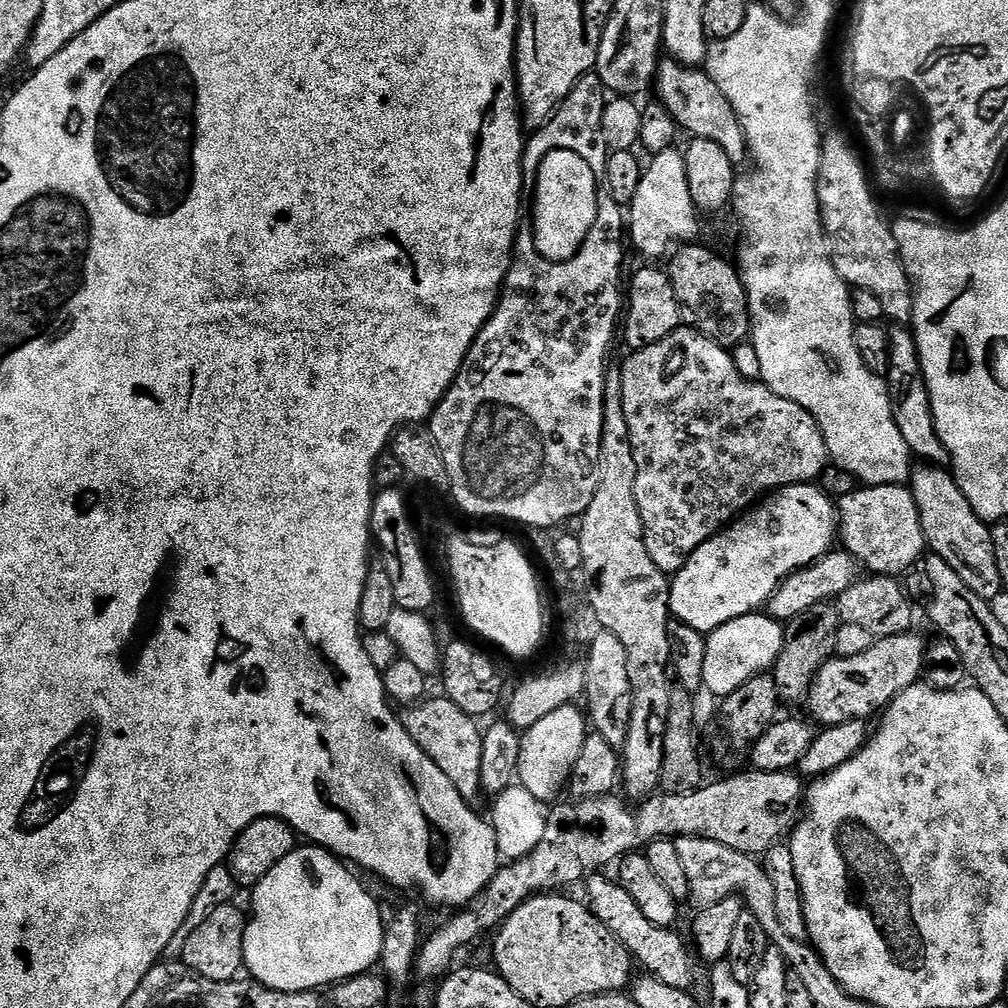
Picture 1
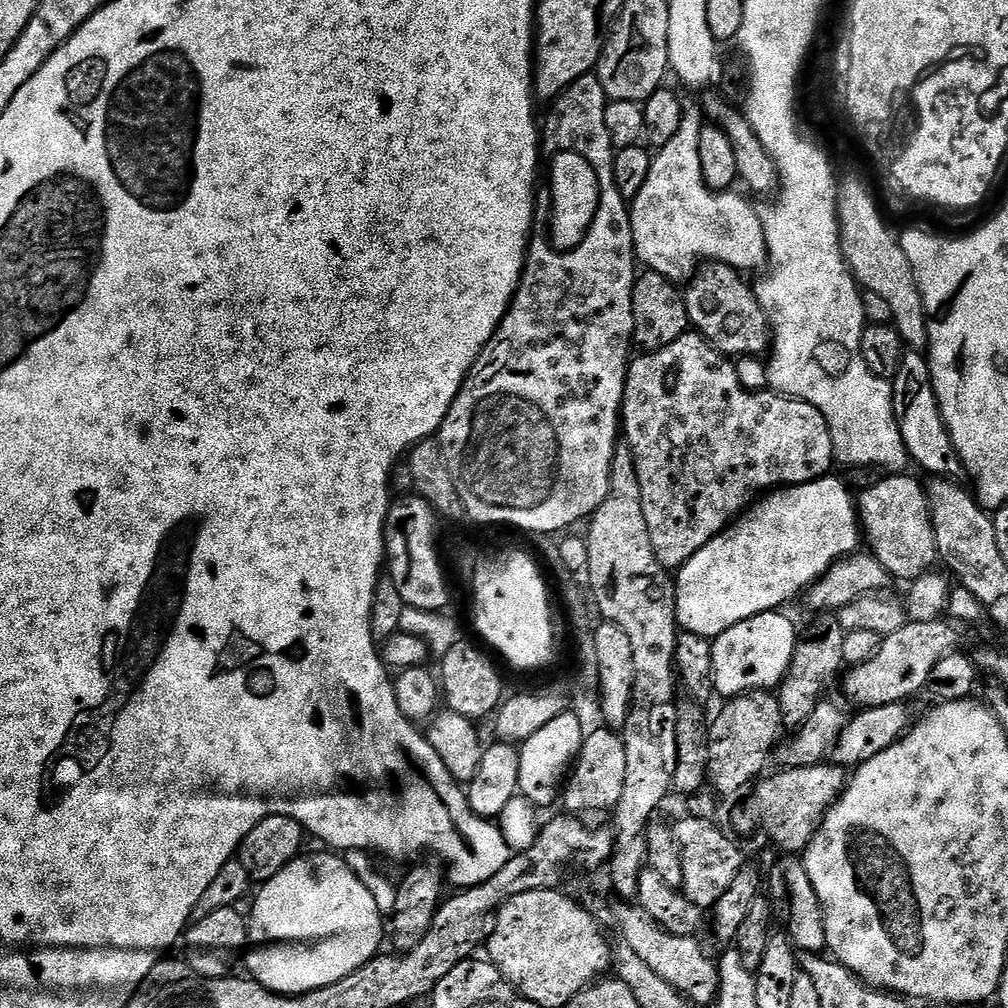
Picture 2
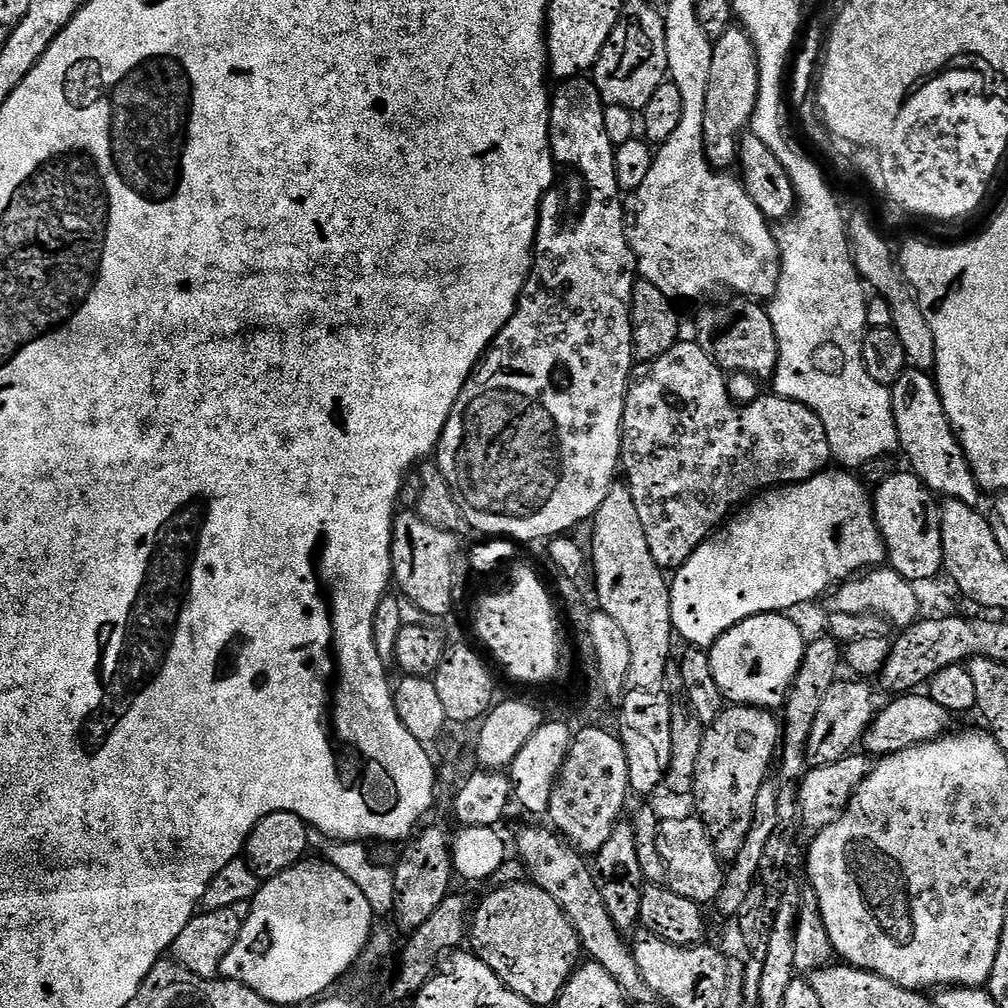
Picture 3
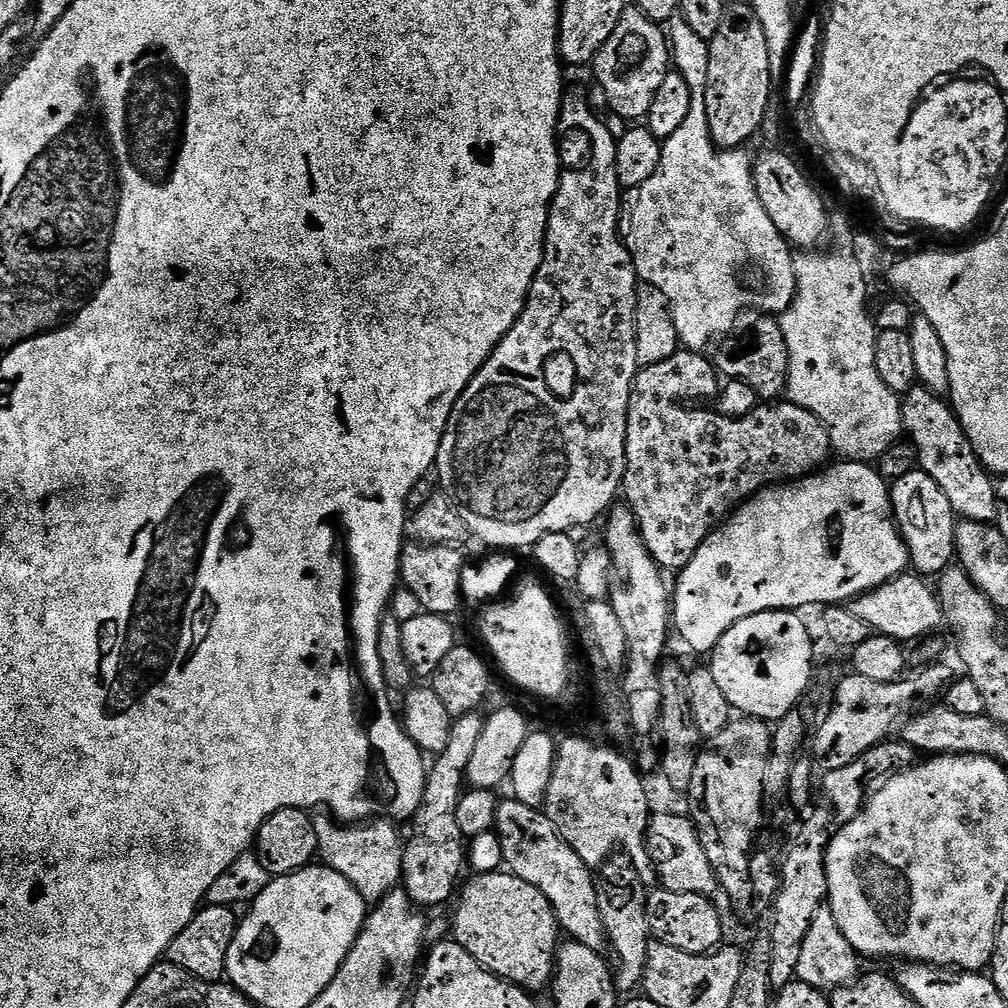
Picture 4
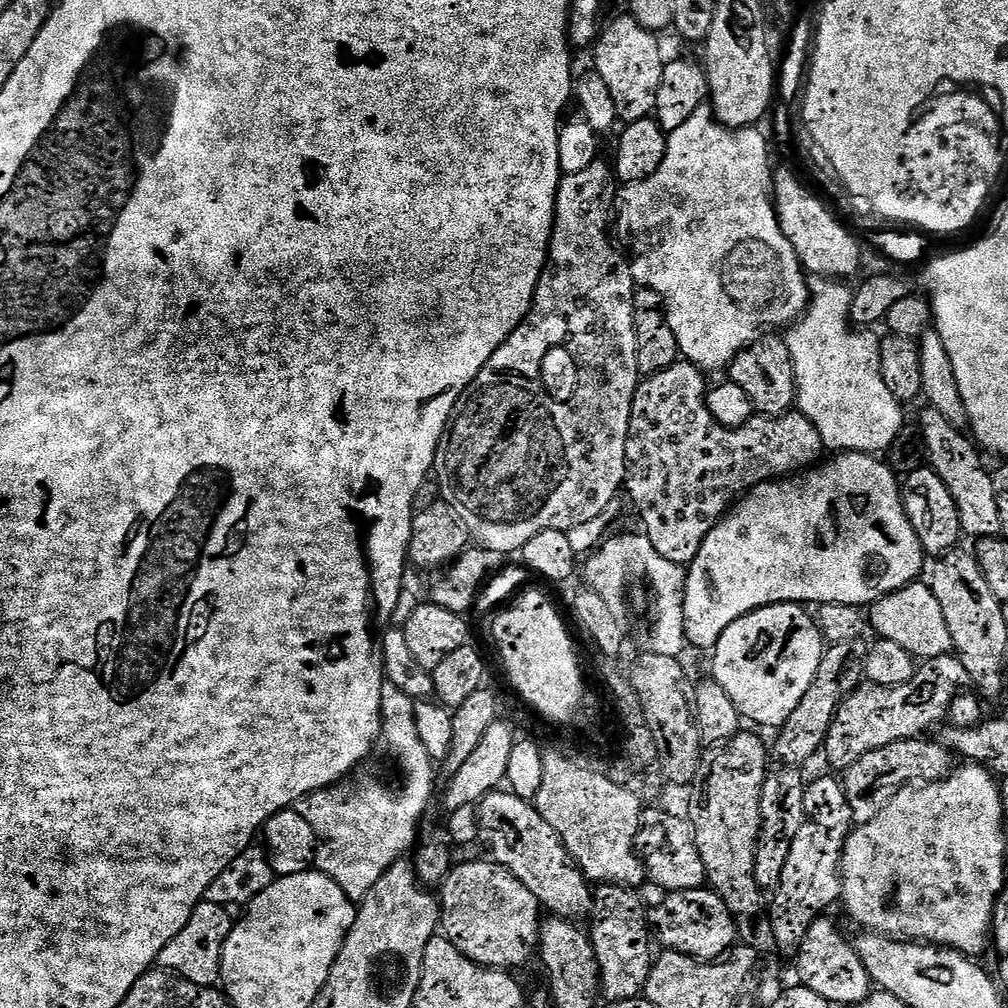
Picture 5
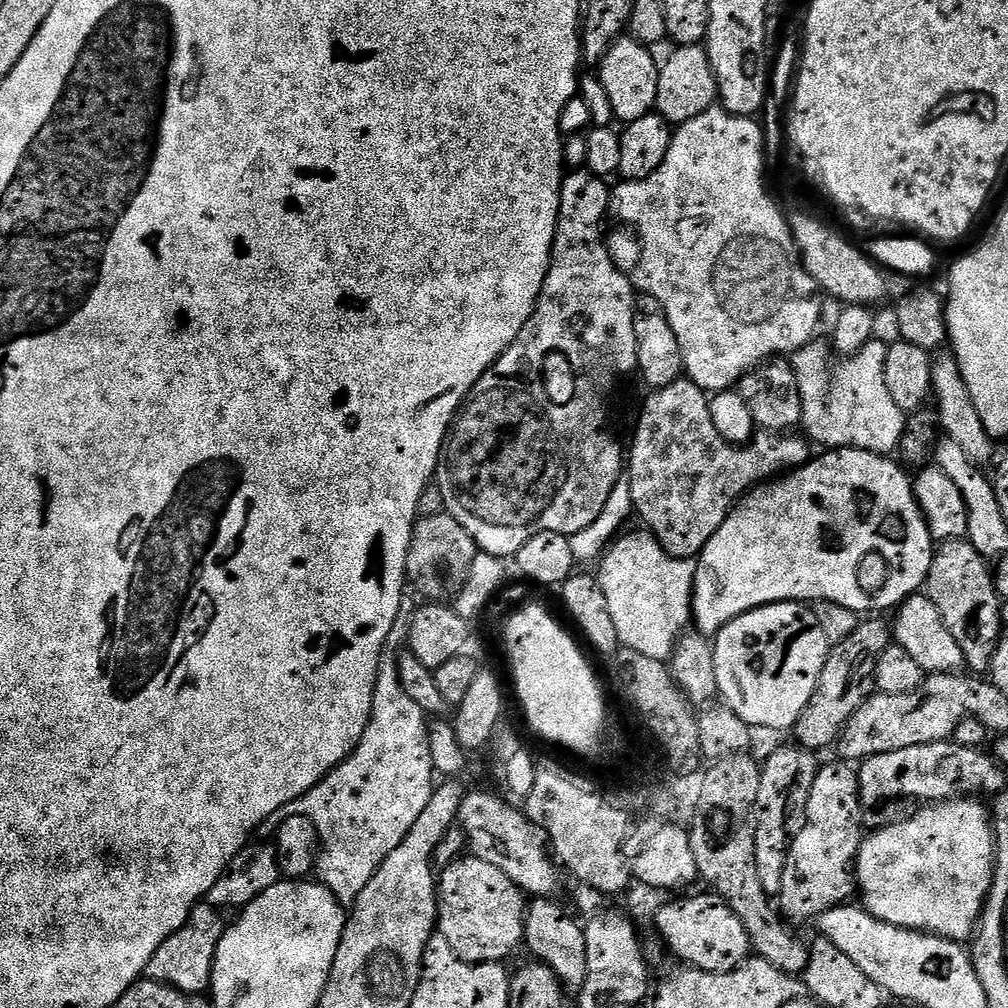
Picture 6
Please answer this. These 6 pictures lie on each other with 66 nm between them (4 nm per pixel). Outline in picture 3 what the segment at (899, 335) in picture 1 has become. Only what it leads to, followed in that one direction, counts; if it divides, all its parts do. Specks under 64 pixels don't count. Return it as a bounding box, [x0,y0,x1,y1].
[890,370,982,505]

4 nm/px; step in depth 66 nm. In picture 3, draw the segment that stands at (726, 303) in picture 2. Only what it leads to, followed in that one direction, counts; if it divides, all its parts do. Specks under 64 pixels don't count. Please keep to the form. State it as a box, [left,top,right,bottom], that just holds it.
[696,302,778,382]

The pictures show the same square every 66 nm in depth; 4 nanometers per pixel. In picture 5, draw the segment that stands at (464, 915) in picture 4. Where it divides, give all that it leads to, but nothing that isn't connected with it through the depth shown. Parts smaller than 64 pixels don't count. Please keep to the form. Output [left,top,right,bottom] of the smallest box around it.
[438,859,542,970]

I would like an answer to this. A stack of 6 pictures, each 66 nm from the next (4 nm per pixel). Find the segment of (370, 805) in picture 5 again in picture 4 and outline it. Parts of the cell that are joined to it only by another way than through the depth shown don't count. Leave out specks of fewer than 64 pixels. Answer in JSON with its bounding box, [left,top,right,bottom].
[312,814,405,902]

